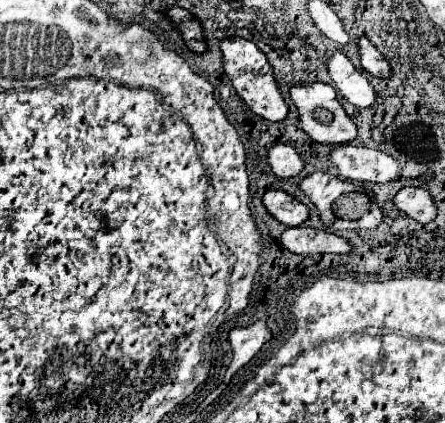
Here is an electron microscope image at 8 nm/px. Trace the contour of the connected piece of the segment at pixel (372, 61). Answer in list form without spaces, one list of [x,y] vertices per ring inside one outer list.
[[[360,37],[360,63],[374,77],[392,77],[390,63],[366,37]]]

